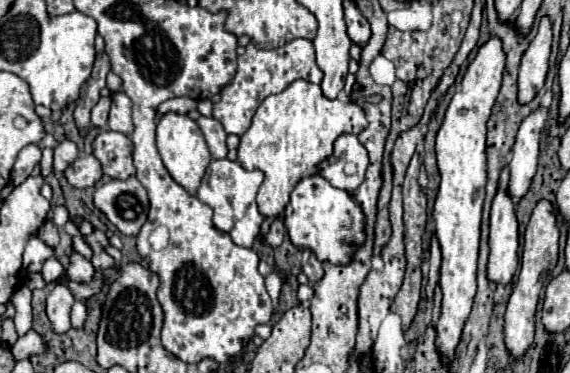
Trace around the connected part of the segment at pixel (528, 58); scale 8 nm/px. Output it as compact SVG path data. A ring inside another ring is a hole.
M541 16L535 38L525 50L519 66L519 102L527 104L533 100L539 88L543 88L547 76L547 62L551 52L551 18Z

